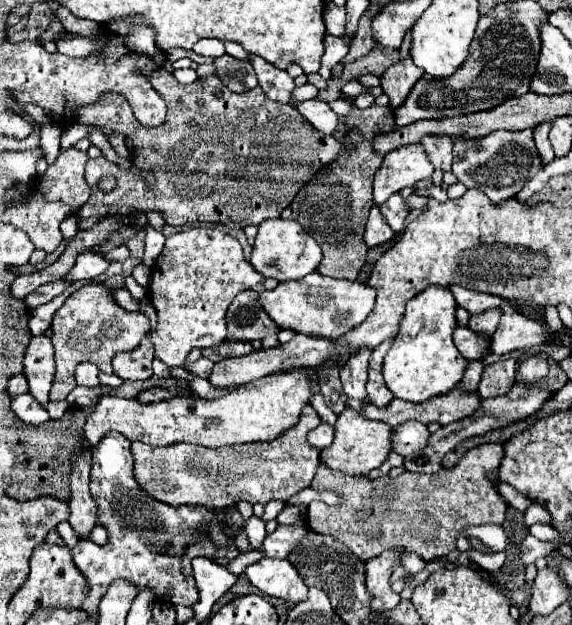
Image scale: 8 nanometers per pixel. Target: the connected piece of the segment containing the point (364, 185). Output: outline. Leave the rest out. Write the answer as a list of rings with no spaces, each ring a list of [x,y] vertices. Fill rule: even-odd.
[[[353,105],[347,117],[339,117],[337,129],[333,133],[333,137],[341,145],[353,147],[353,151],[341,153],[335,161],[331,161],[317,175],[313,175],[313,179],[307,181],[295,195],[293,203],[281,213],[283,219],[295,219],[297,223],[301,223],[301,227],[311,233],[321,245],[323,259],[317,267],[317,273],[355,281],[357,273],[365,265],[367,245],[363,241],[363,233],[369,209],[375,205],[371,185],[373,175],[383,161],[383,157],[377,155],[373,149],[373,137],[389,133],[393,127],[395,125],[391,117],[391,107],[371,105],[367,109],[357,109]]]

